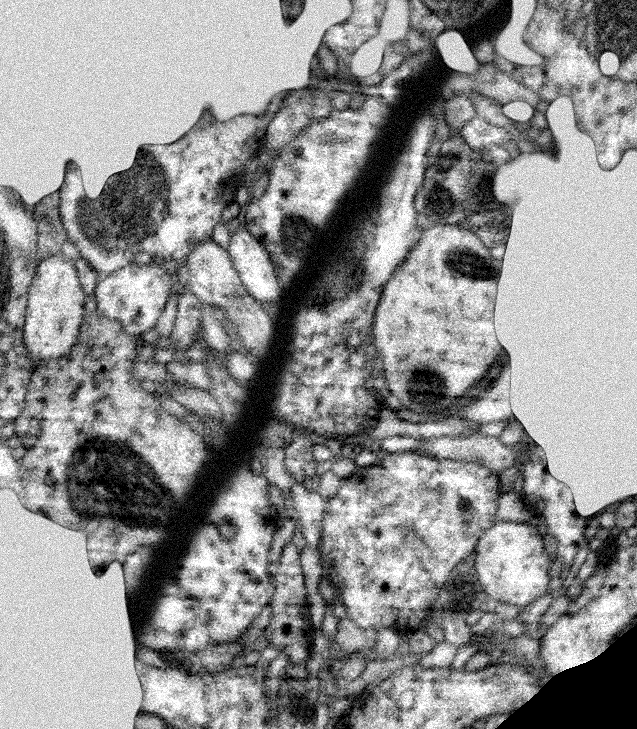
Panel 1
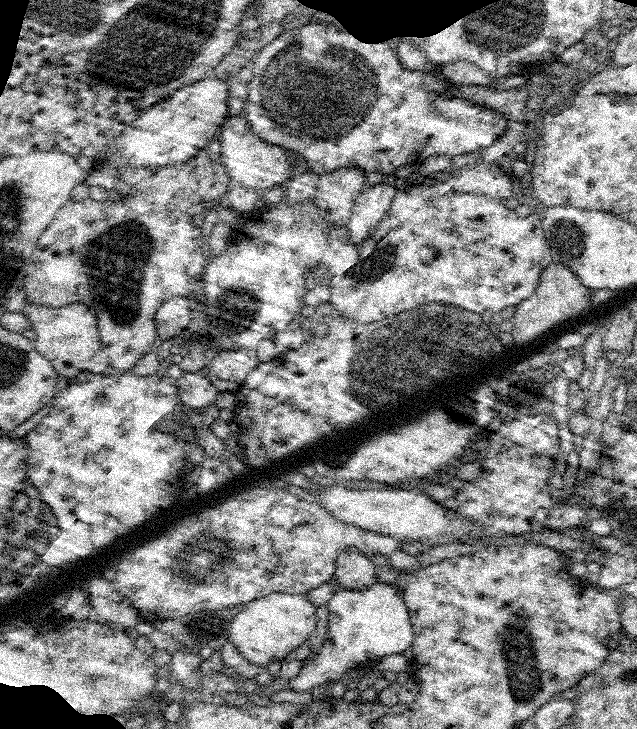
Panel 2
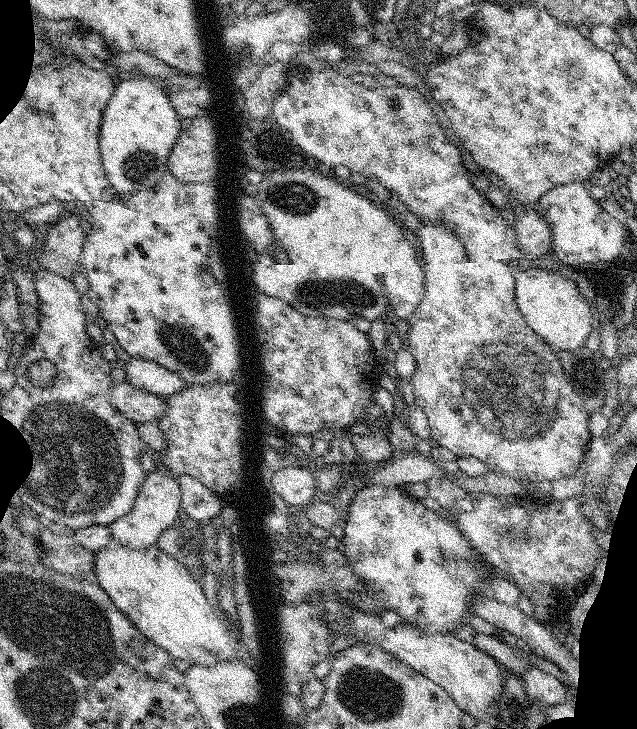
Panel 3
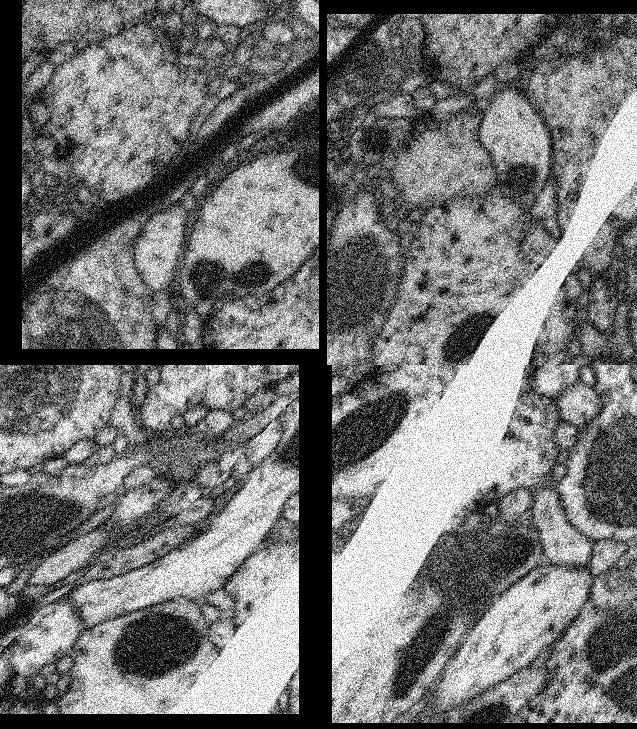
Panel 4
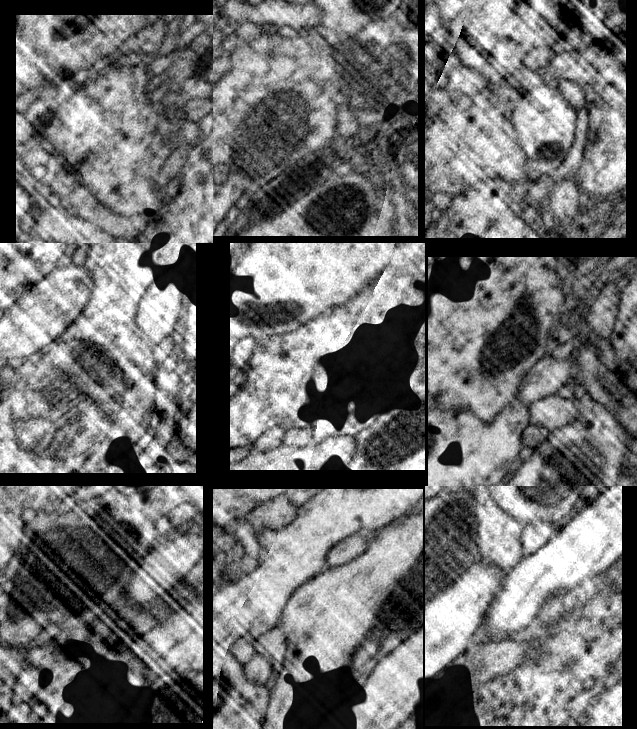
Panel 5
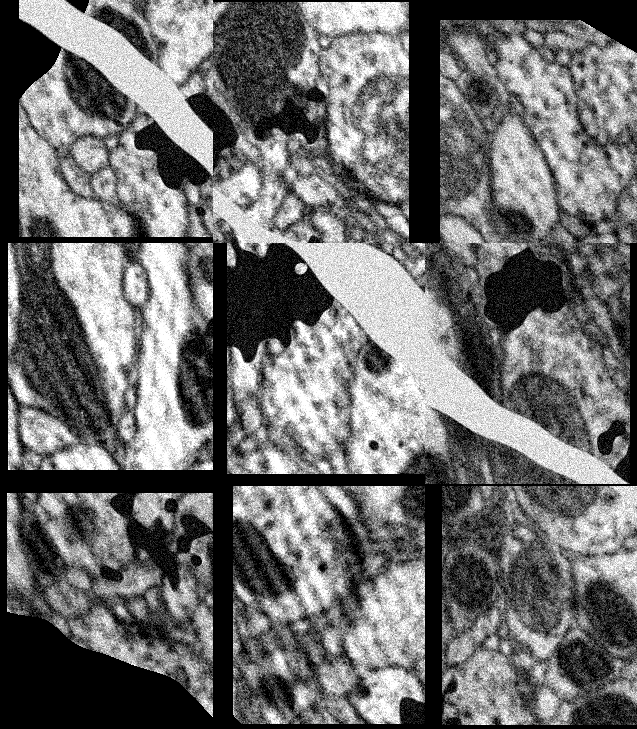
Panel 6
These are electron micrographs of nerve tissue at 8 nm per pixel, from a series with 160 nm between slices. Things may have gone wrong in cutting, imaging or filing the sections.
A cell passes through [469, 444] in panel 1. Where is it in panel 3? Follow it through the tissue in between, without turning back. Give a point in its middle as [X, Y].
[532, 234]

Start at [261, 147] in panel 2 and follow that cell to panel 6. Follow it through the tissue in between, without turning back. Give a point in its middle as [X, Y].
[38, 432]

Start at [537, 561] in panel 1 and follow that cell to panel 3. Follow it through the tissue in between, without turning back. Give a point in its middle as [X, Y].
[556, 311]

